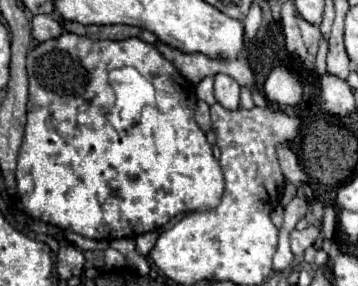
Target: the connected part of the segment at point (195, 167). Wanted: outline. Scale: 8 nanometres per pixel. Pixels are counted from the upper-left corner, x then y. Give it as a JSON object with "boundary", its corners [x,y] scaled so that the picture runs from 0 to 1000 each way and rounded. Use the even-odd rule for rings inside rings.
{"boundary":[[[173,112],[168,133],[145,133],[128,140],[117,154],[106,154],[84,196],[78,196],[78,273],[84,273],[84,357],[78,357],[78,427],[73,427],[73,455],[67,455],[67,497],[56,517],[56,545],[50,545],[50,594],[45,594],[45,636],[50,636],[50,692],[56,692],[56,720],[84,741],[84,755],[95,755],[101,769],[134,776],[134,783],[156,783],[173,790],[196,811],[229,818],[240,832],[263,832],[263,839],[324,839],[324,832],[380,832],[402,811],[436,804],[441,790],[464,783],[469,762],[492,762],[497,748],[520,748],[520,741],[581,741],[592,727],[603,727],[603,713],[615,713],[620,678],[626,678],[626,608],[615,587],[615,566],[598,559],[592,538],[592,510],[575,490],[575,469],[553,448],[547,420],[542,420],[542,378],[547,378],[547,322],[542,301],[503,266],[497,238],[464,210],[425,154],[391,140],[391,133],[352,133],[352,140],[257,140],[246,126],[212,126],[201,112]],[[369,231],[380,238],[402,273],[413,273],[430,308],[436,308],[436,364],[430,378],[419,378],[419,413],[391,413],[385,434],[374,434],[369,448],[358,448],[352,469],[330,469],[313,434],[302,441],[302,413],[291,420],[291,392],[274,371],[274,322],[291,315],[307,287],[302,287],[302,252],[318,238],[352,238]]]}

